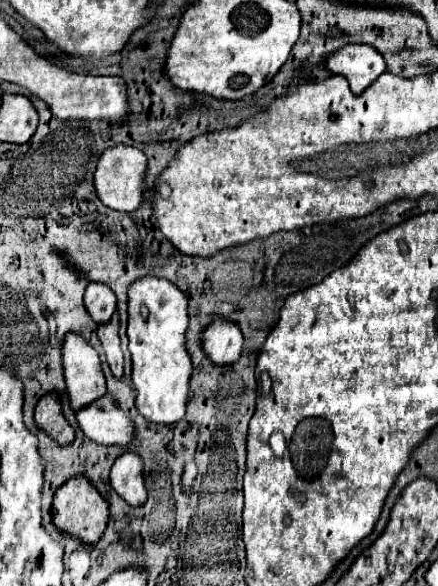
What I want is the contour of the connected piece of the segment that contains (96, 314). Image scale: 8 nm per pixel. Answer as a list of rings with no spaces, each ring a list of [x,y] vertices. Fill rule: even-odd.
[[[92,281],[84,293],[84,305],[96,323],[106,323],[116,309],[116,295],[108,285]]]

